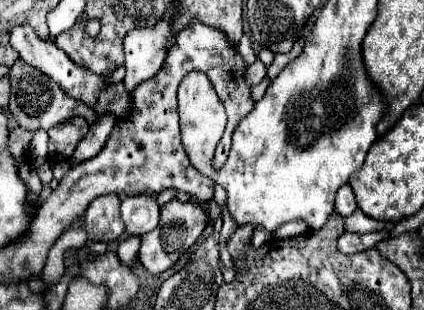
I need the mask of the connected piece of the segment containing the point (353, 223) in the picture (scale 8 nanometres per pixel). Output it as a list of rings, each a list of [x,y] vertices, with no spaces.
[[[359,208],[350,216],[344,218],[344,224],[346,224],[348,232],[358,232],[358,234],[366,234],[366,232],[372,232],[372,230],[382,230],[380,220],[372,220],[372,218],[364,215]]]

